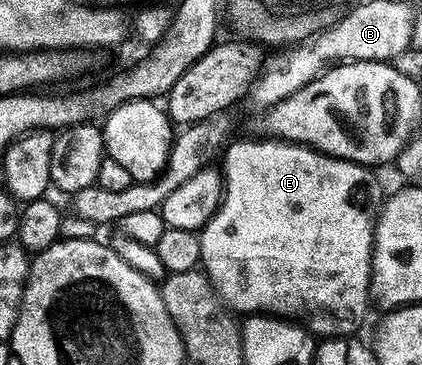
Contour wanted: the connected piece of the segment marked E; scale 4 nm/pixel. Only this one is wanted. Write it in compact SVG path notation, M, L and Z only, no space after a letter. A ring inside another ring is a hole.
M267 136L256 138L248 138L245 142L234 144L232 142L223 151L223 198L216 214L199 231L201 242L199 265L225 305L241 315L275 314L281 318L290 318L307 326L313 335L324 338L355 335L356 329L363 324L364 317L368 314L368 302L370 303L372 292L372 247L376 240L376 219L380 207L386 201L386 190L380 187L380 182L376 179L377 171L350 160L331 158L321 150L311 150L308 146L300 146L296 142L286 142Z

